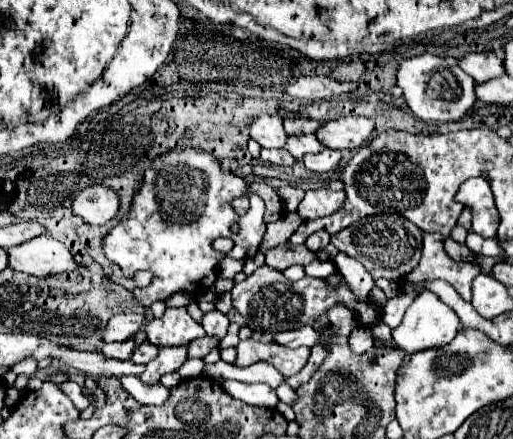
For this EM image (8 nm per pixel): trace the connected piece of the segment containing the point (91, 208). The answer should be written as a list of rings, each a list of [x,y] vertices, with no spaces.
[[[93,185],[73,199],[71,209],[89,225],[105,225],[119,211],[119,197],[105,185]]]

